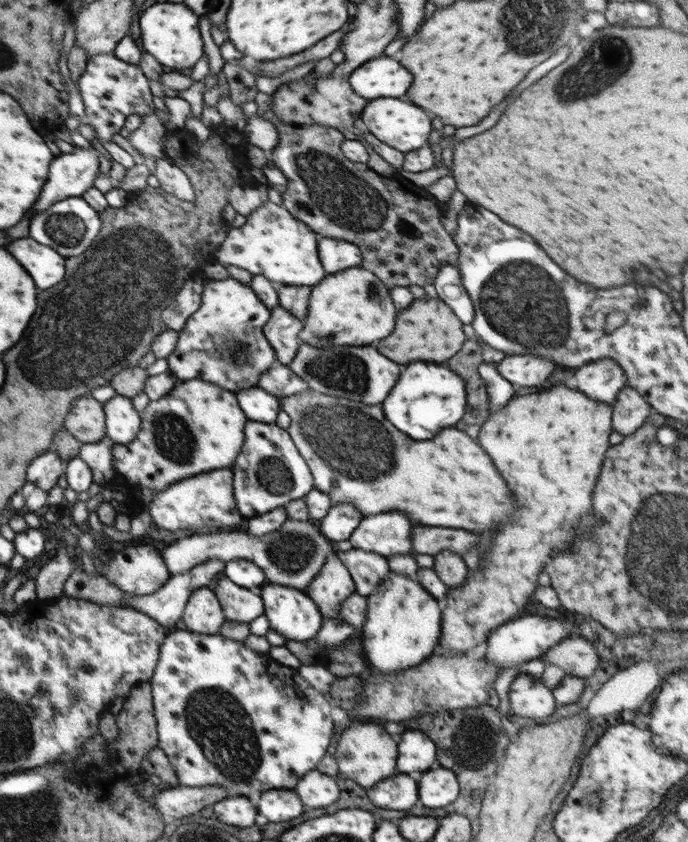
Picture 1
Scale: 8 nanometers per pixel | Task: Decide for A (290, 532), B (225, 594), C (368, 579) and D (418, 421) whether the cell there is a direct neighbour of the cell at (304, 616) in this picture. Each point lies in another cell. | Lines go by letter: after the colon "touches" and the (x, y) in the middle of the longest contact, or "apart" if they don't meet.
A: touches (285, 585)
B: touches (262, 601)
C: apart
D: apart

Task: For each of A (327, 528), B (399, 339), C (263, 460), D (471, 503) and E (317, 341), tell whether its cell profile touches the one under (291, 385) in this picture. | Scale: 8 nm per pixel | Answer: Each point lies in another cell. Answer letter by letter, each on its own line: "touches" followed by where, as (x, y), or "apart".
A: apart
B: apart
C: apart
D: touches (294, 393)
E: apart

